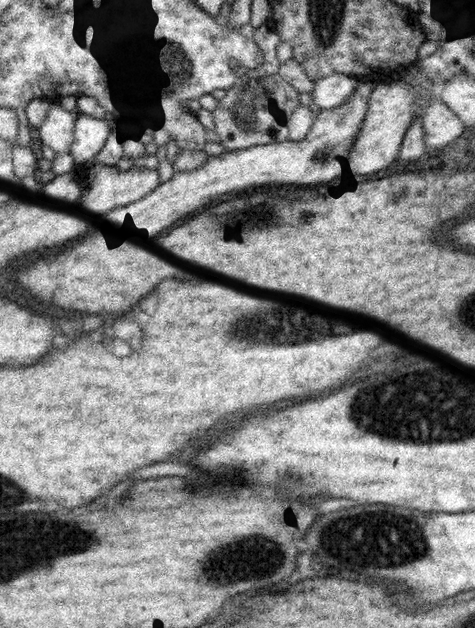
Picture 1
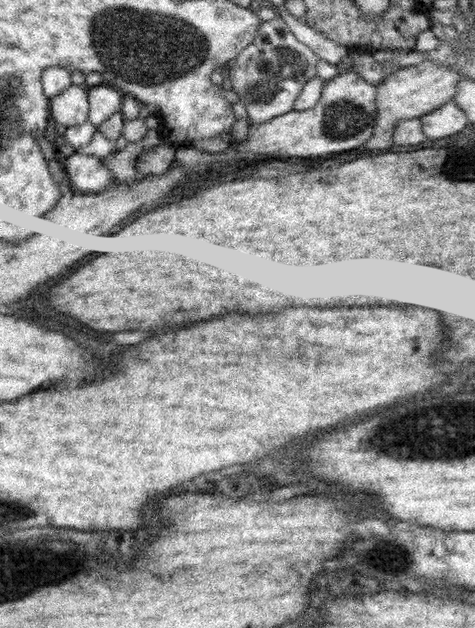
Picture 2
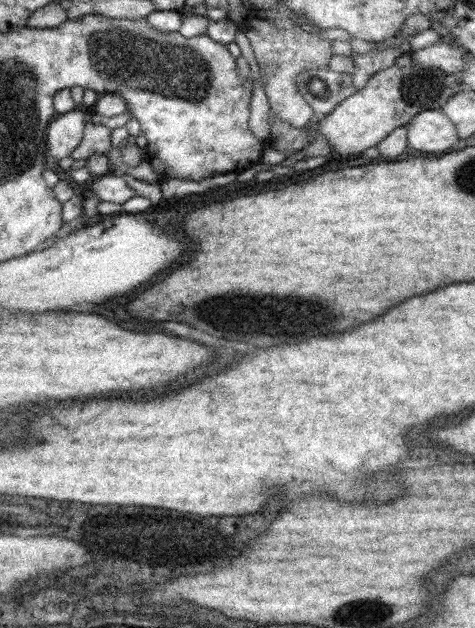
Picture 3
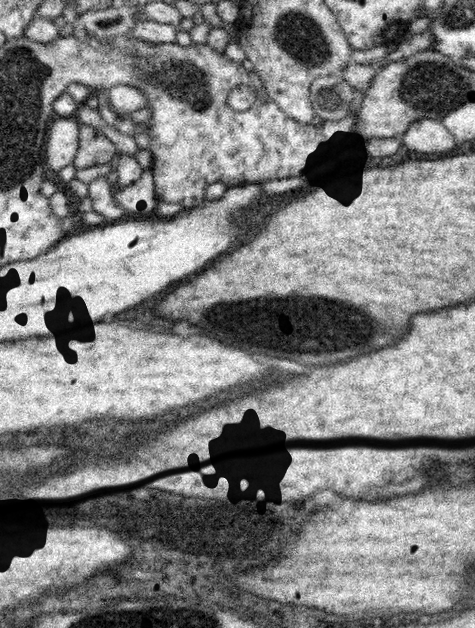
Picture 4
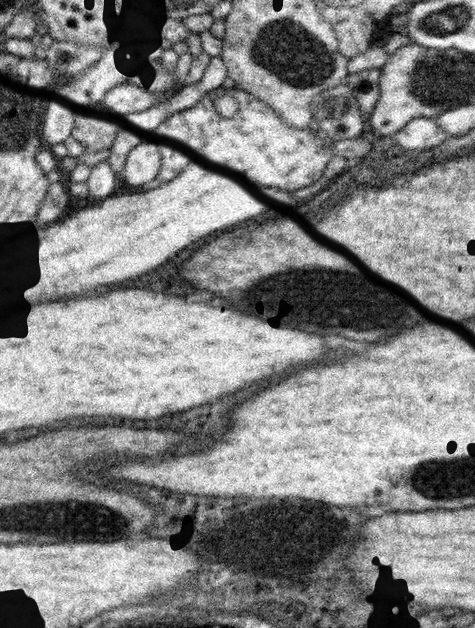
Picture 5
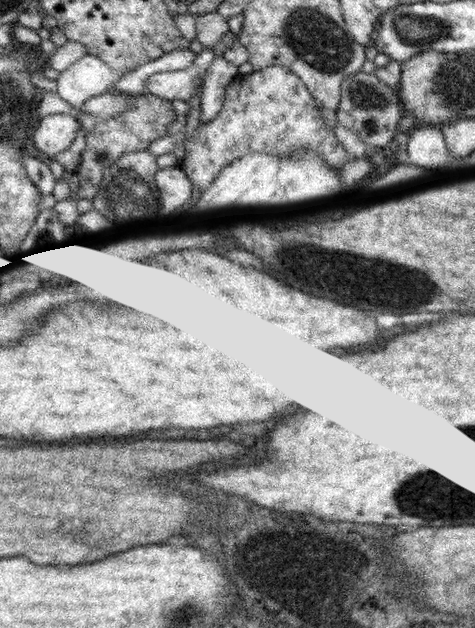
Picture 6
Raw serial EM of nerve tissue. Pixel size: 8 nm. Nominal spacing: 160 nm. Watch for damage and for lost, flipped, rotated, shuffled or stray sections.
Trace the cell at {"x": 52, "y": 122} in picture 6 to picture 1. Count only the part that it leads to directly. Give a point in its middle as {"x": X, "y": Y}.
{"x": 58, "y": 133}

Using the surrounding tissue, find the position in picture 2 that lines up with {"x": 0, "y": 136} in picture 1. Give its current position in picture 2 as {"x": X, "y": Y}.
{"x": 10, "y": 101}

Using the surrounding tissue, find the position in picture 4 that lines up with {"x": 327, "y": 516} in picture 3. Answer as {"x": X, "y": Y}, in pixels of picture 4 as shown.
{"x": 326, "y": 502}

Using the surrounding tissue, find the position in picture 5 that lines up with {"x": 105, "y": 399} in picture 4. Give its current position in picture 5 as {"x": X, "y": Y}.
{"x": 110, "y": 382}

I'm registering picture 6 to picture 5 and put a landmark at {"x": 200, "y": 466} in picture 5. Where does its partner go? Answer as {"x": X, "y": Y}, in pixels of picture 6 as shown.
{"x": 186, "y": 476}

